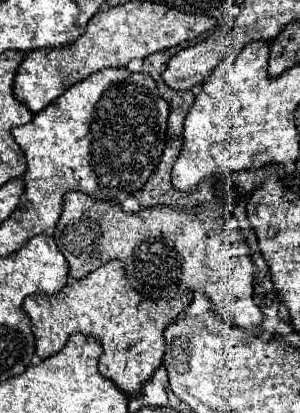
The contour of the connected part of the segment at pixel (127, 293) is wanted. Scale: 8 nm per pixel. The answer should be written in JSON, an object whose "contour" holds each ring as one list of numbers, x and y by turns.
{"contour":[[110,261,88,277,68,283,56,295,28,295,24,299,24,311,32,319,36,353,42,359,58,353,66,345,70,333,94,335,104,347,100,373,112,379,124,393,136,395,162,363,164,329,186,311,190,299,192,293,186,291,172,299,160,299,160,303,142,299,142,295,132,287,124,265,120,261]]}

